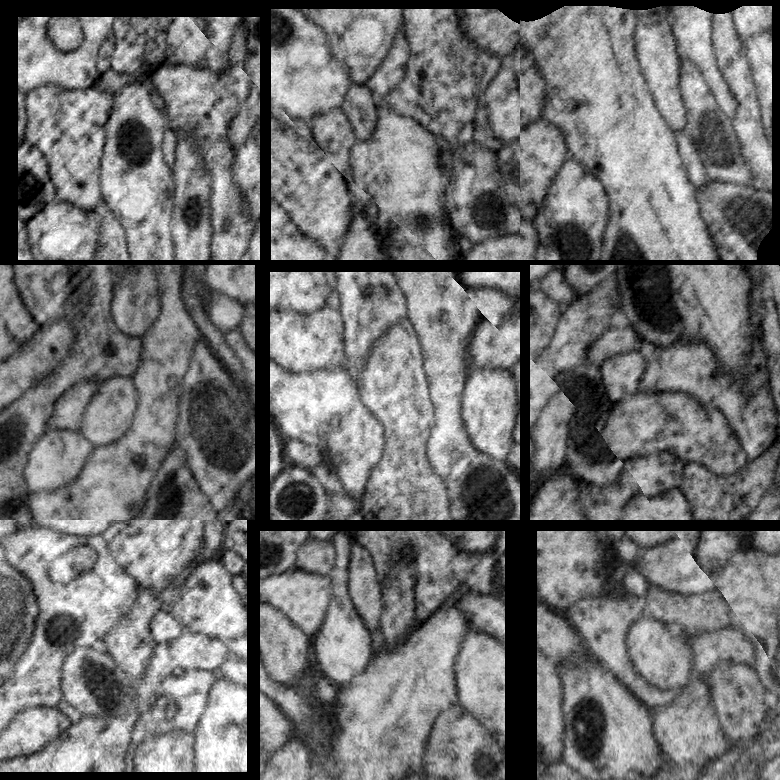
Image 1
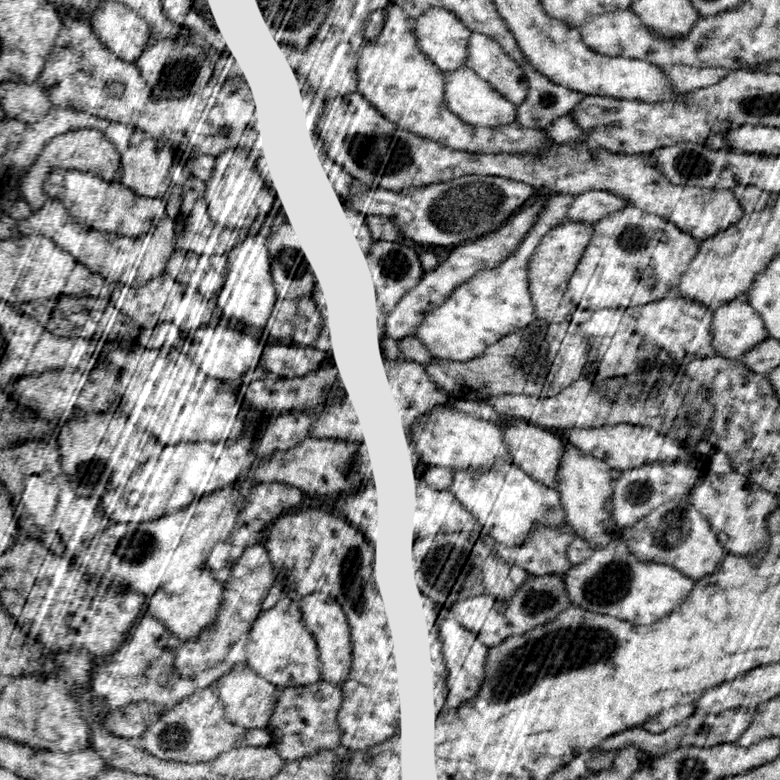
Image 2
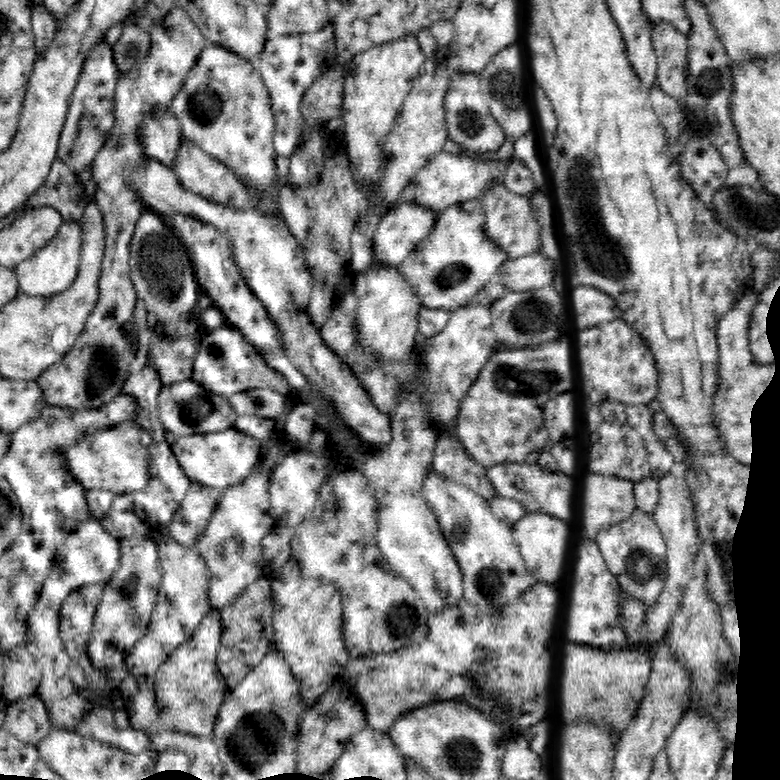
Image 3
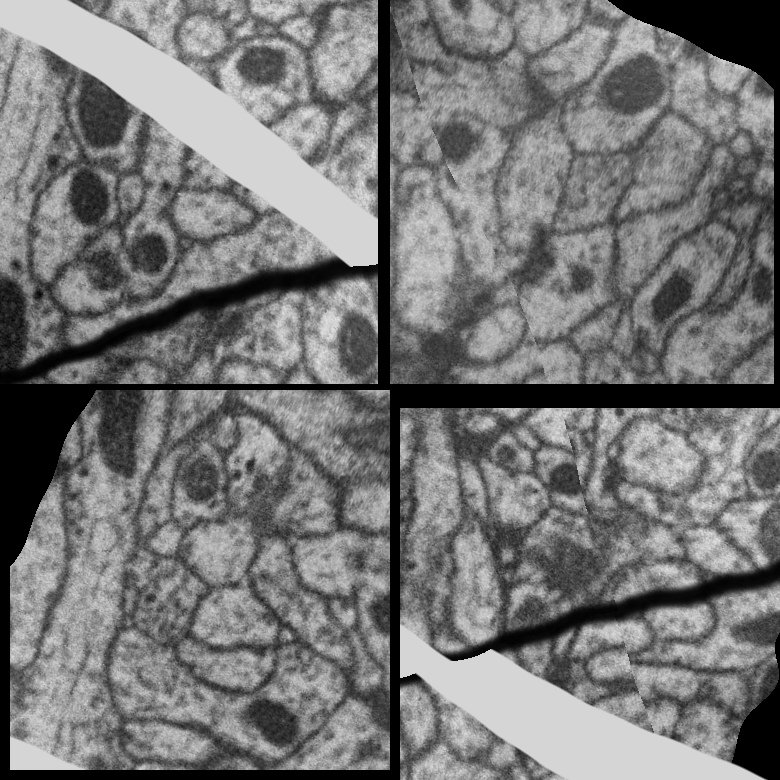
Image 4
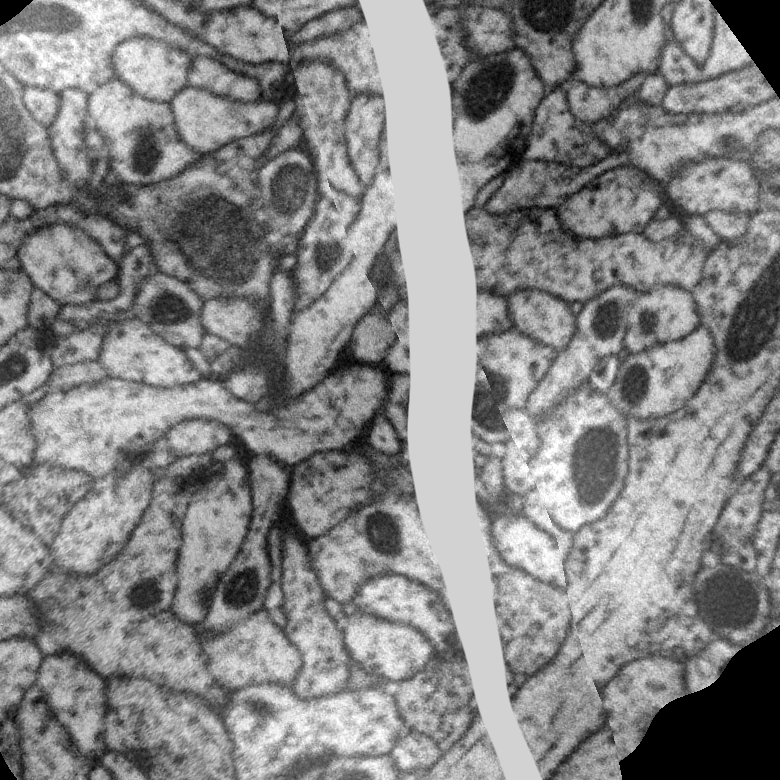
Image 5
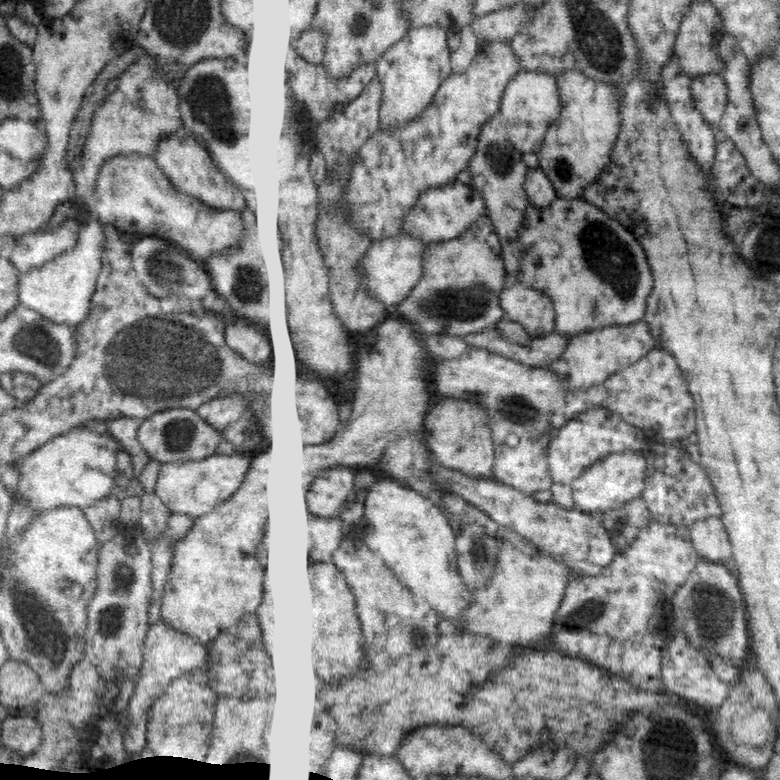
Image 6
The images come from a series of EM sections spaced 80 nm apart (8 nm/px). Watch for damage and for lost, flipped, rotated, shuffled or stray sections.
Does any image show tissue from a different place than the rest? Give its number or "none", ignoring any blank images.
none

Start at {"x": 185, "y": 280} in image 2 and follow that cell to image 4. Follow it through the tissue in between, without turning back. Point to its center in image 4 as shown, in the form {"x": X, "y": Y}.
{"x": 598, "y": 329}

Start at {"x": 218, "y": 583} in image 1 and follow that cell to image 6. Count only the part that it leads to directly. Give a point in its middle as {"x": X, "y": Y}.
{"x": 76, "y": 470}

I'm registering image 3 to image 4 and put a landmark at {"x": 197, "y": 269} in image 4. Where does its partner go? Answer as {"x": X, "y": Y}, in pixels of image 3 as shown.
{"x": 427, "y": 129}

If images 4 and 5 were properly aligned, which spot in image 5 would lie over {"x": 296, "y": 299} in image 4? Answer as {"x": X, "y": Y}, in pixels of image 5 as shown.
{"x": 522, "y": 151}

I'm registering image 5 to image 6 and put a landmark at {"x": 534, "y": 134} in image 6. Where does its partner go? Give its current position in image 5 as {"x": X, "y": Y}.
{"x": 644, "y": 335}

